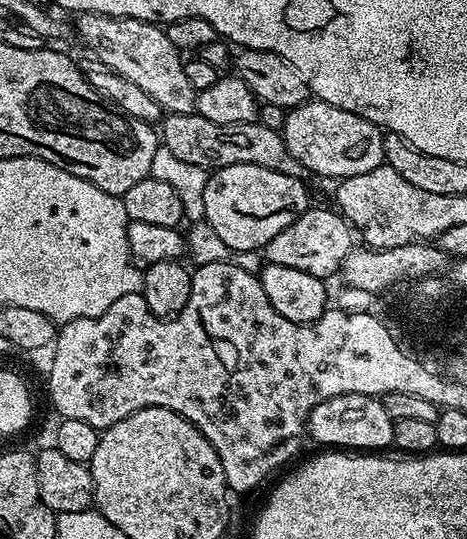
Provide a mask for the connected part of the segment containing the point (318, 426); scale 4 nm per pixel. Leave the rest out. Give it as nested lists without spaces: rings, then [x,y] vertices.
[[[336,395],[312,407],[306,421],[306,431],[309,440],[314,440],[318,447],[333,447],[338,451],[386,451],[394,444],[394,423],[394,418],[388,415],[388,411],[384,411],[379,398],[368,395]]]

